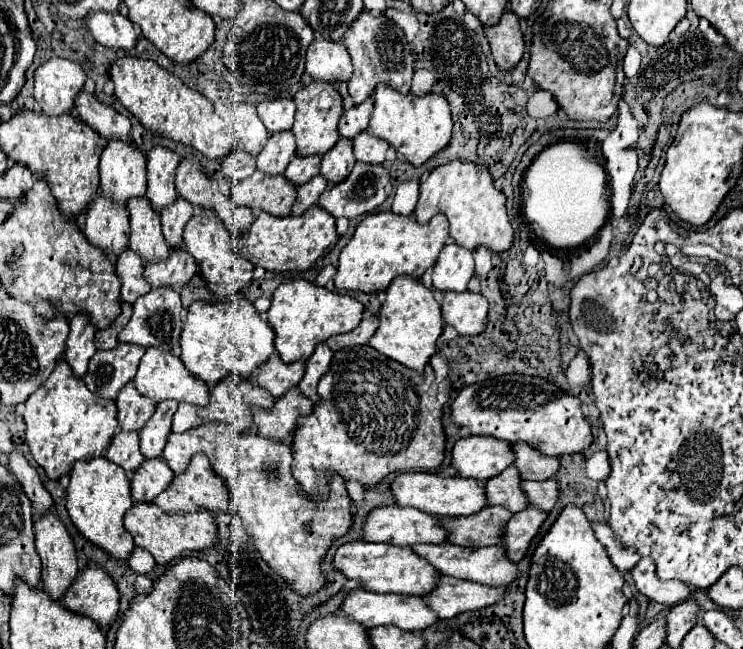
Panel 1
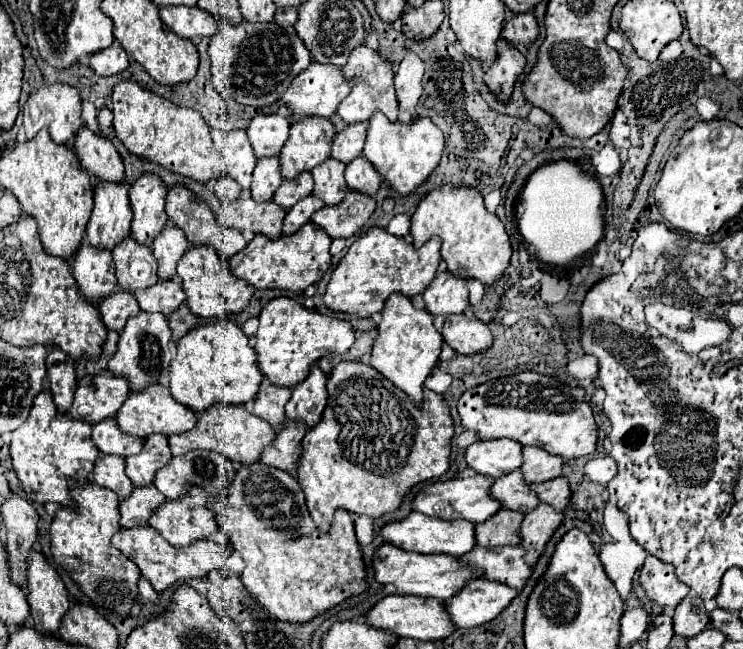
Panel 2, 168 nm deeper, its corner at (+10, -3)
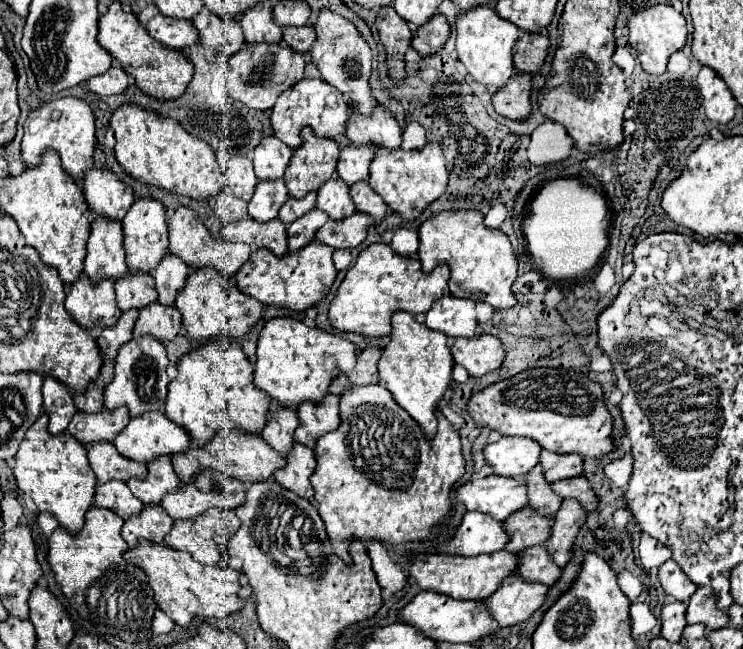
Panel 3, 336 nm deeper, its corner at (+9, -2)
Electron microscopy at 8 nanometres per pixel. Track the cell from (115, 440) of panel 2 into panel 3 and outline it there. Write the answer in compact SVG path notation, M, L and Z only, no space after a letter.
M91 443L91 447L87 447L87 459L99 483L107 483L111 479L127 483L127 479L147 477L147 467L143 463L121 457L113 443Z

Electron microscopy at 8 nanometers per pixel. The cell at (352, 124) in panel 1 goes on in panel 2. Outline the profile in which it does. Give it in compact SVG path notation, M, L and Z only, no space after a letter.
M348 124L344 130L336 132L332 156L342 162L350 162L352 158L360 156L364 148L366 130L368 130L368 124Z

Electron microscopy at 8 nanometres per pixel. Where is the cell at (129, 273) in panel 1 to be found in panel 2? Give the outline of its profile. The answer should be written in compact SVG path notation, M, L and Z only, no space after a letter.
M116 288L110 296L106 296L106 300L100 300L98 310L102 314L104 326L114 328L118 332L124 328L130 316L140 312L136 296L132 292L122 292L122 288Z

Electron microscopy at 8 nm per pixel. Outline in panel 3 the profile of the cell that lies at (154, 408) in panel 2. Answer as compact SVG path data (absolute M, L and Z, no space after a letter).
M149 411L149 413L141 415L141 417L137 417L137 419L131 419L129 425L117 435L117 439L115 439L113 445L115 445L115 449L123 457L127 457L131 461L141 461L141 463L149 465L153 459L157 459L161 455L173 457L173 455L179 455L179 453L187 451L191 447L191 439L187 437L187 433L181 427L177 427L175 423L171 423L165 417L165 413L161 413L161 411Z

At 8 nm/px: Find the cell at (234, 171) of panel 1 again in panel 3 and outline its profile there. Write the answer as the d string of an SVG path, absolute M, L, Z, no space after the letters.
M225 189L217 195L213 211L219 217L219 221L227 225L227 223L235 223L247 217L247 203L241 199L235 199L235 195L229 189Z

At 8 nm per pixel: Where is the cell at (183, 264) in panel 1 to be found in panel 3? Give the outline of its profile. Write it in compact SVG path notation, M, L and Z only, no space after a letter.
M153 303L139 311L139 319L135 323L133 335L151 335L161 339L161 343L173 341L181 331L181 315L175 307L167 307L161 303Z

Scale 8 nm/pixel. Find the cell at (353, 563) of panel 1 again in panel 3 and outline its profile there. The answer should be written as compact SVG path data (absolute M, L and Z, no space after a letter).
M495 551L479 557L461 557L461 555L415 555L409 567L409 573L421 589L431 589L455 599L487 599L503 583L505 577L517 571L519 557L509 551Z

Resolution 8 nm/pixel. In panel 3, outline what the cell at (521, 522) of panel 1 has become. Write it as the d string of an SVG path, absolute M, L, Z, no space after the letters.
M565 499L561 509L557 511L553 523L553 535L545 547L553 555L555 563L559 563L561 567L565 567L571 561L573 543L585 519L587 519L587 511L575 499Z

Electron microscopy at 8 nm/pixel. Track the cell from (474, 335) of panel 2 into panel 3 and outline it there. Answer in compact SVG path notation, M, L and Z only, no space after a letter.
M479 335L473 339L455 339L453 347L455 363L465 367L471 377L483 377L501 367L505 349L493 335Z

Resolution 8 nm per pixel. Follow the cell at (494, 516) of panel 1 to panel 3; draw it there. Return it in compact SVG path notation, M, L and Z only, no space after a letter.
M523 507L505 521L505 527L507 533L511 533L511 541L505 549L509 553L519 553L525 551L525 547L547 543L551 537L553 515L539 515L531 507Z

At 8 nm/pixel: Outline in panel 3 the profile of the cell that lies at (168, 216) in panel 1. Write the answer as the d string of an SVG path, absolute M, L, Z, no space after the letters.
M169 253L169 255L163 257L163 261L159 263L159 269L155 269L153 277L155 277L155 281L157 281L159 303L163 303L163 305L173 305L179 289L185 285L187 277L189 277L189 267L183 265L175 255Z

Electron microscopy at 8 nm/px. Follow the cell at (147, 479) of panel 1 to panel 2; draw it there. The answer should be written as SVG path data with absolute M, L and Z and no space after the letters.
M148 484L146 488L134 488L132 494L120 502L120 526L146 526L154 508L158 508L166 498L158 488Z

